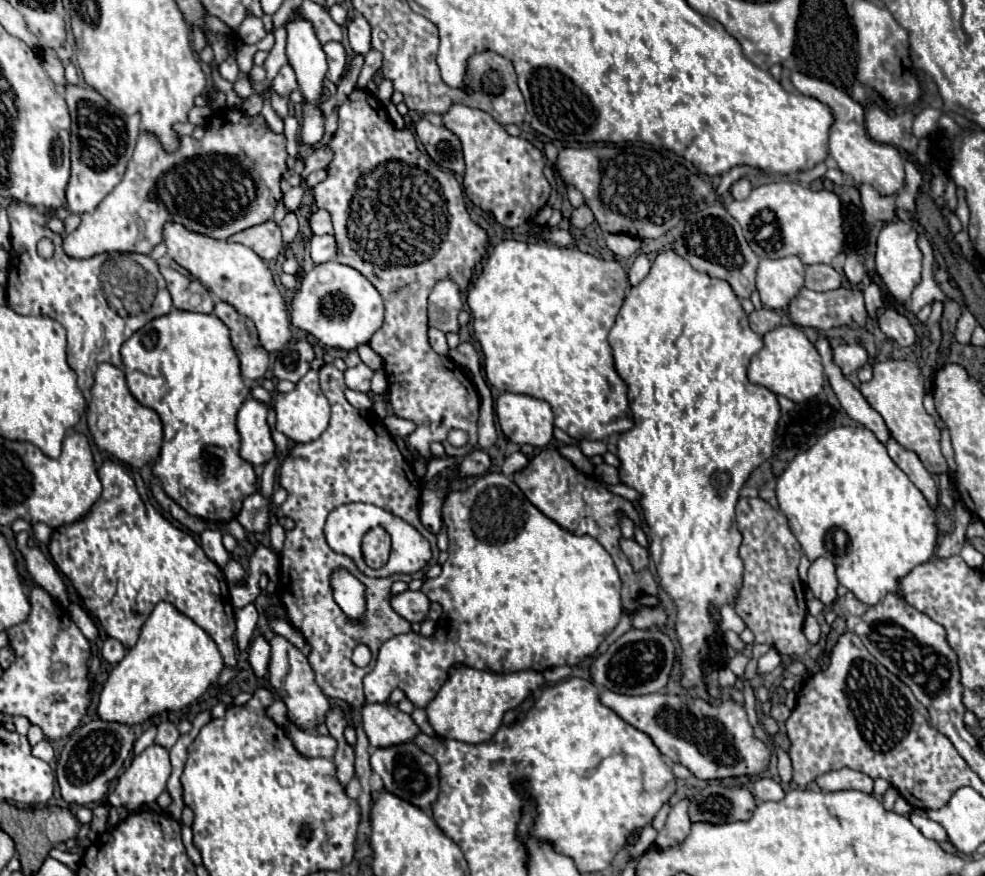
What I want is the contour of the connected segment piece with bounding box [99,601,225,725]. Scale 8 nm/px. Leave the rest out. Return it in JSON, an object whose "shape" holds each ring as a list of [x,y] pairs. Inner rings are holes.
{"shape":[[[161,601],[143,623],[137,643],[109,673],[99,699],[99,717],[137,725],[155,713],[179,711],[199,699],[219,679],[223,667],[217,643],[171,603]]]}

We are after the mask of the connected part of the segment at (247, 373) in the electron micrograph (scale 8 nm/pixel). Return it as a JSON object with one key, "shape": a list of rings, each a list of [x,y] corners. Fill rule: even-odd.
{"shape":[[[215,301],[213,313],[229,327],[233,347],[241,361],[241,373],[247,379],[261,379],[269,367],[269,353],[257,341],[257,329],[247,317],[241,317],[233,305],[225,301]]]}

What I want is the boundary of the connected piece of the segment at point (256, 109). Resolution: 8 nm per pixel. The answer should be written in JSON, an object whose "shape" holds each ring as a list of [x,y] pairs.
{"shape":[[[253,93],[251,97],[247,97],[247,99],[243,101],[243,107],[241,107],[241,109],[243,109],[247,115],[257,115],[257,113],[261,113],[261,103],[263,103],[261,95]]]}

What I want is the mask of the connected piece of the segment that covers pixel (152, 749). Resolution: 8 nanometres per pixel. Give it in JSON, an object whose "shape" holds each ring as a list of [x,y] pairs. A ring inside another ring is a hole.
{"shape":[[[149,745],[143,753],[135,755],[131,765],[121,773],[113,793],[109,793],[109,805],[125,805],[135,811],[143,803],[153,803],[163,791],[171,775],[169,751],[161,745]]]}

